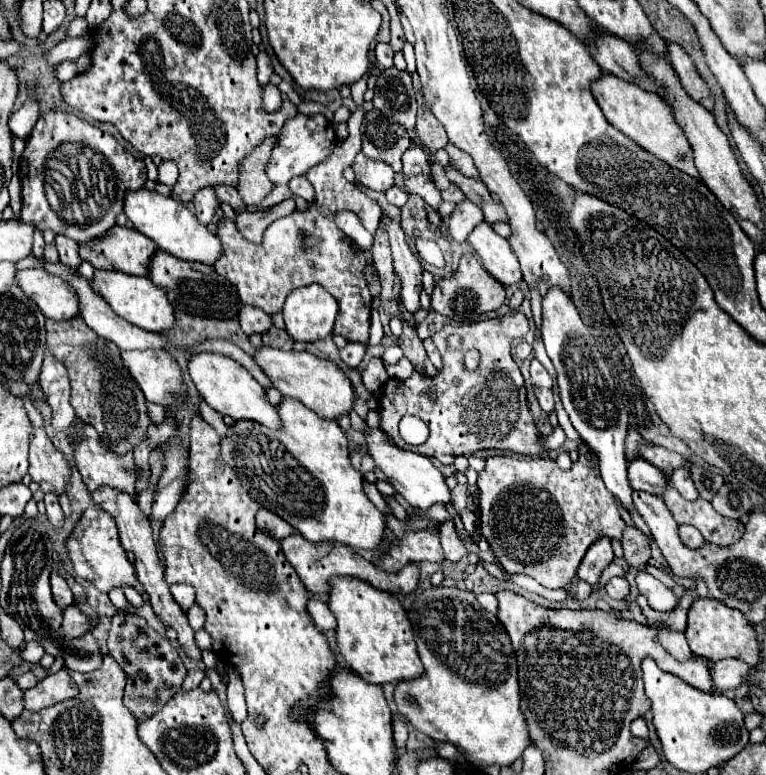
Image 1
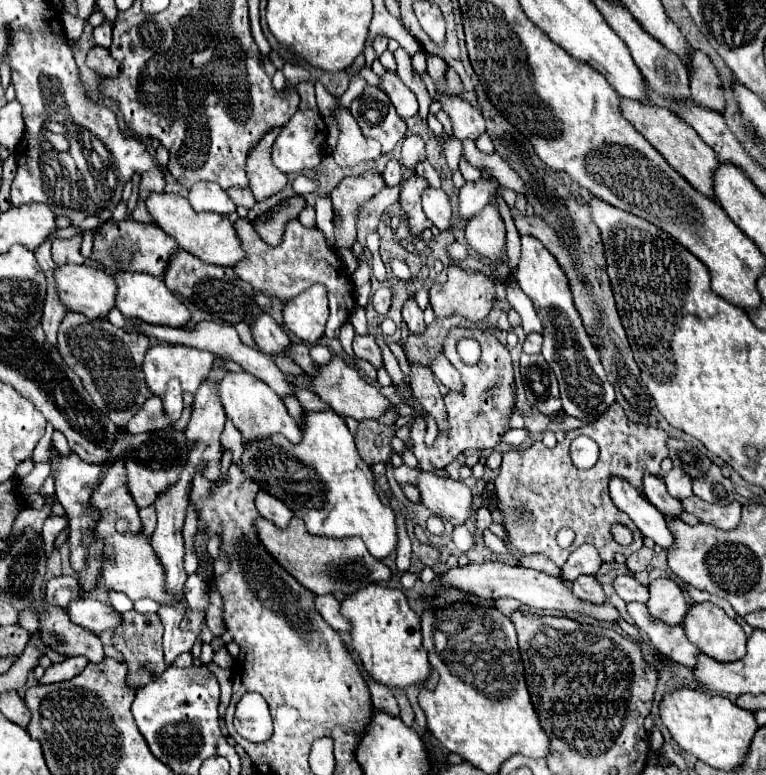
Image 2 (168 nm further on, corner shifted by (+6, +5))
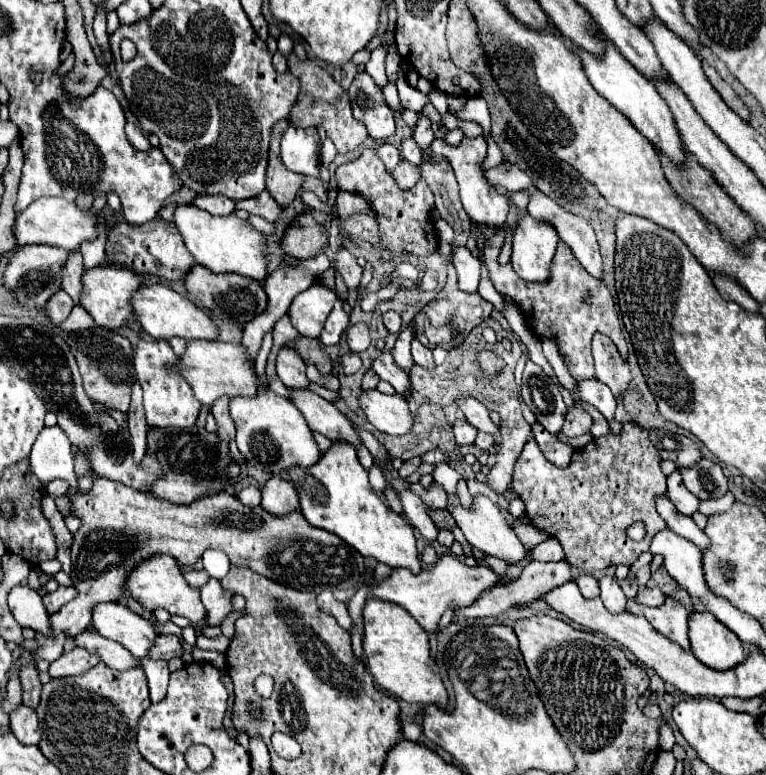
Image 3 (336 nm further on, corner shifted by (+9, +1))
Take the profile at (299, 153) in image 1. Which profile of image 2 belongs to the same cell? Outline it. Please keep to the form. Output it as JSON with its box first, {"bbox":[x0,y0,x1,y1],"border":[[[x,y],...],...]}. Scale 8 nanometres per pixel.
{"bbox":[273,82,327,172],"border":[[[303,82],[297,86],[297,92],[301,96],[301,104],[299,110],[295,112],[295,116],[283,126],[281,134],[275,140],[273,146],[273,164],[285,172],[303,172],[303,170],[311,170],[315,166],[319,166],[319,162],[323,160],[321,156],[321,146],[325,144],[327,138],[327,128],[325,122],[317,110],[317,102],[315,102],[315,90],[313,90],[313,82]]]}

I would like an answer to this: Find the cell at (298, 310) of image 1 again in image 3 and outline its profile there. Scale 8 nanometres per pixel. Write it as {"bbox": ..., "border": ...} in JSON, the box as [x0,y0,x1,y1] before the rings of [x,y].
{"bbox":[288,284,336,338],"border":[[[312,284],[308,290],[300,292],[300,296],[292,300],[288,316],[300,336],[320,338],[320,332],[334,306],[334,300],[336,292],[322,284]]]}

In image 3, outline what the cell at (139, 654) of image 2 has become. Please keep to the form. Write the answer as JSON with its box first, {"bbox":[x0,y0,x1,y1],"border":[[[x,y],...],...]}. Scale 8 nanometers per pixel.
{"bbox":[148,636,180,660],"border":[[[158,636],[154,646],[148,650],[150,660],[158,660],[162,656],[180,656],[180,642],[176,636]]]}

